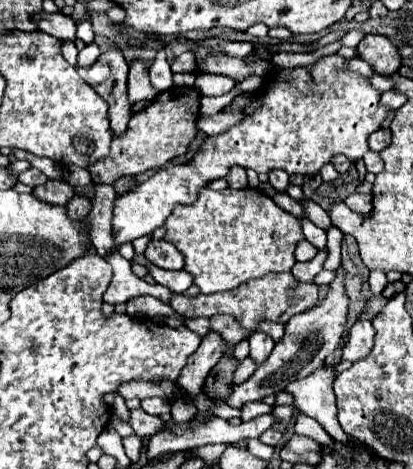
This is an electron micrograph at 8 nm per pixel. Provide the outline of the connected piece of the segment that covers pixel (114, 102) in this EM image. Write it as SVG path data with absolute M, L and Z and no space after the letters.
M106 51L98 57L98 61L86 69L78 69L80 77L108 103L110 127L112 133L124 135L128 131L128 121L132 117L130 101L126 95L126 75L128 63L122 53Z

